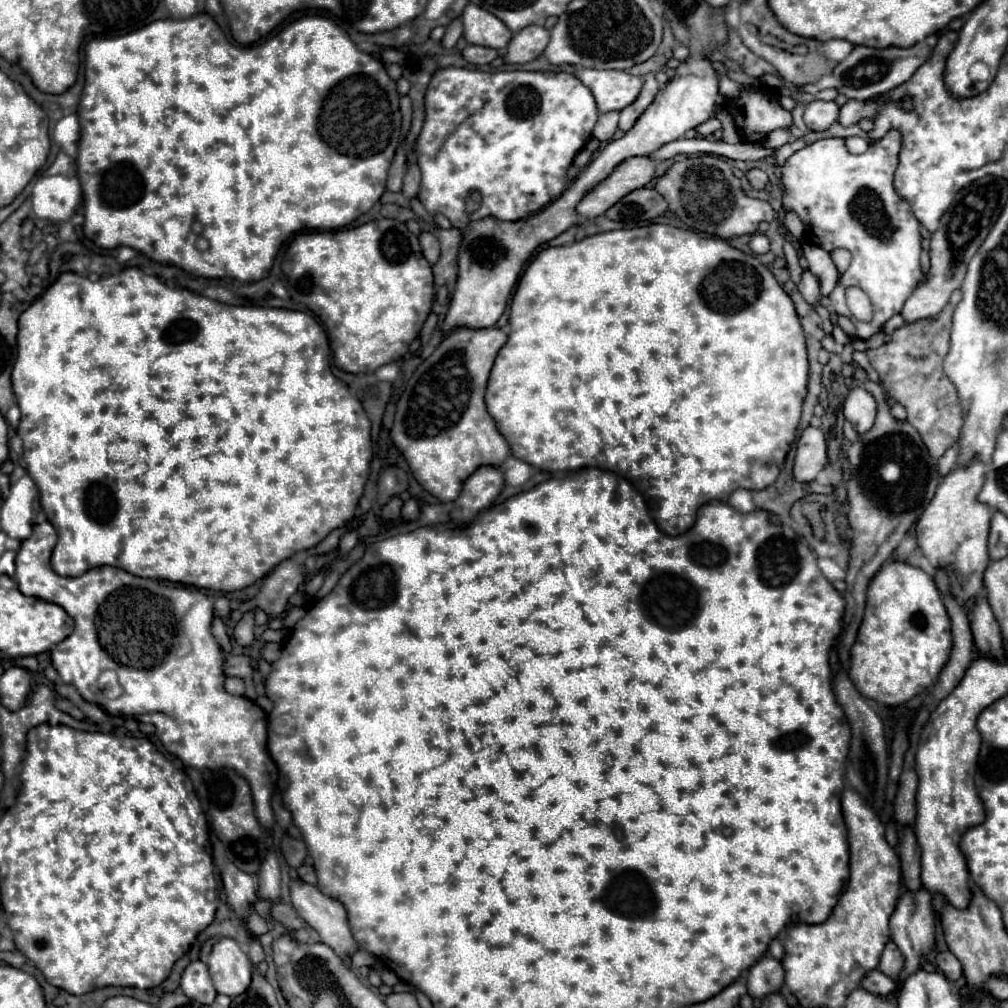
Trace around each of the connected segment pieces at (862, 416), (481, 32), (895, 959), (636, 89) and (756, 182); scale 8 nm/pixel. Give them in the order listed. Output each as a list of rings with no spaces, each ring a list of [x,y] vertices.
[[[858,385],[850,389],[848,397],[844,399],[842,411],[844,411],[844,417],[854,425],[858,433],[866,433],[874,425],[878,405],[872,393],[866,387]]]
[[[468,3],[462,13],[464,39],[472,45],[490,49],[504,49],[512,39],[512,31],[492,13]]]
[[[892,941],[886,943],[884,953],[882,953],[882,957],[880,957],[878,969],[880,969],[884,975],[888,975],[890,979],[894,979],[894,981],[900,979],[900,973],[902,973],[902,969],[904,969],[904,955],[900,953],[900,949],[898,949]]]
[[[576,69],[576,77],[590,87],[598,111],[622,111],[636,101],[644,85],[642,77],[630,75],[626,71],[600,71],[600,69]]]
[[[750,169],[750,171],[746,173],[746,177],[750,179],[752,189],[764,191],[764,187],[766,187],[766,183],[768,183],[768,175],[766,175],[764,171],[760,171],[760,169]]]

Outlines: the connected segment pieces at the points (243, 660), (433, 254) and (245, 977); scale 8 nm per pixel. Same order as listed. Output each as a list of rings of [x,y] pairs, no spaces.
[[[236,655],[236,657],[230,657],[224,665],[224,673],[226,675],[234,675],[234,677],[240,677],[244,679],[246,683],[252,683],[252,659],[246,657],[246,655]]]
[[[422,231],[420,233],[420,245],[422,245],[422,253],[430,263],[436,263],[440,257],[440,243],[438,239],[430,233],[430,231]]]
[[[220,939],[212,947],[208,969],[218,993],[238,997],[250,987],[252,963],[234,939]]]

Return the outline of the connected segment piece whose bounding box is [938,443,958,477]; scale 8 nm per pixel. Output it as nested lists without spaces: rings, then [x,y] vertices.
[[[954,443],[952,449],[948,449],[948,453],[944,453],[944,457],[938,461],[938,473],[942,477],[946,477],[956,467],[956,453],[958,453],[958,445]]]

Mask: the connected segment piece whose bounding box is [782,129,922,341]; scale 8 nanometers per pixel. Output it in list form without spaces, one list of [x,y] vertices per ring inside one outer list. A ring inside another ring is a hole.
[[[896,129],[888,131],[886,137],[882,137],[880,141],[870,143],[870,147],[860,155],[850,153],[844,145],[844,139],[822,139],[796,151],[782,167],[782,193],[784,193],[782,207],[784,211],[794,211],[802,219],[806,227],[806,239],[820,245],[826,251],[846,249],[852,255],[850,267],[840,277],[840,283],[836,285],[836,289],[830,293],[830,305],[834,307],[836,313],[852,319],[852,323],[856,325],[856,337],[864,341],[874,333],[878,333],[892,315],[902,311],[904,301],[914,293],[914,289],[922,281],[920,223],[912,213],[912,207],[908,205],[908,201],[902,199],[894,189],[894,173],[898,169],[900,149],[902,149],[902,135]],[[852,285],[860,287],[872,301],[874,317],[868,323],[856,321],[846,305],[844,291],[846,287],[852,287]]]

